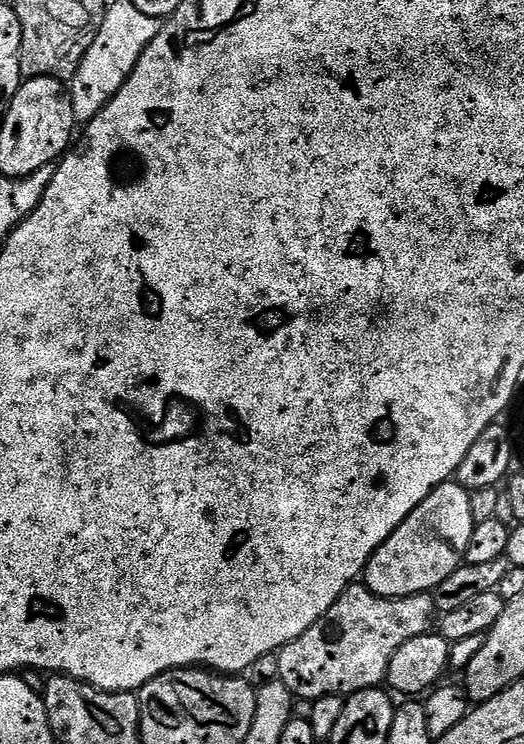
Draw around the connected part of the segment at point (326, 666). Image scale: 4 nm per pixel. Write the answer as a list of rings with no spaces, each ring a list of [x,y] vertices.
[[[363,583],[351,584],[338,602],[326,610],[324,617],[306,630],[306,634],[280,649],[281,672],[278,678],[292,691],[293,697],[313,701],[327,696],[347,698],[367,688],[381,687],[387,681],[390,658],[398,654],[398,646],[410,642],[410,638],[425,635],[437,616],[436,604],[427,592],[417,596],[379,596]]]

